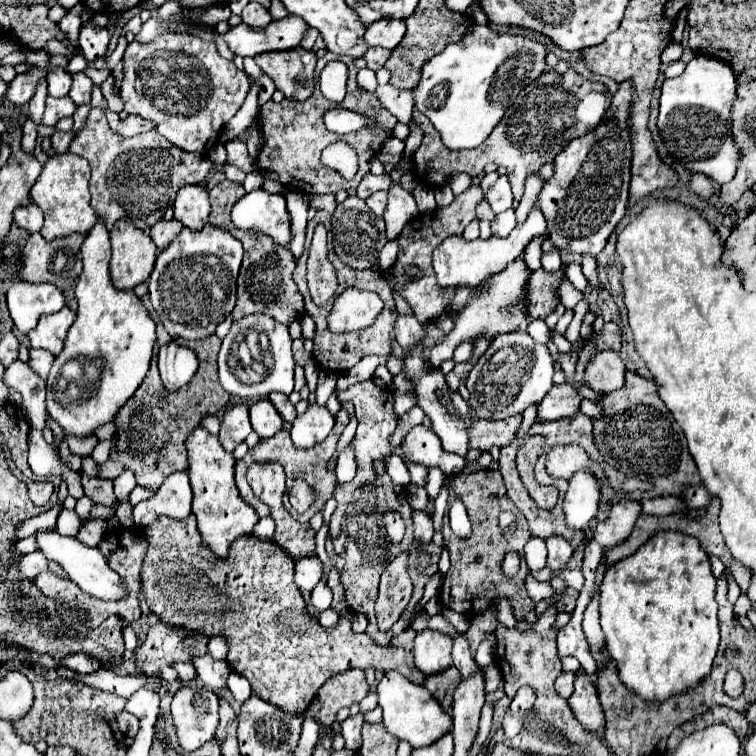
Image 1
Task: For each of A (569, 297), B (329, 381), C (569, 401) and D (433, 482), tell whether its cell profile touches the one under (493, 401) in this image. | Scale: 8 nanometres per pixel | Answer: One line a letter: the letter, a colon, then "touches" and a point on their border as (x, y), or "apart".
A: apart
B: apart
C: touches (545, 395)
D: apart

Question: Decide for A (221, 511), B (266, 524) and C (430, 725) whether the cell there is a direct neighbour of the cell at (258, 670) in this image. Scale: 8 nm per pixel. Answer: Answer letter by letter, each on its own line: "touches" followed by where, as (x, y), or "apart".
A: touches (206, 544)
B: touches (261, 538)
C: touches (404, 676)

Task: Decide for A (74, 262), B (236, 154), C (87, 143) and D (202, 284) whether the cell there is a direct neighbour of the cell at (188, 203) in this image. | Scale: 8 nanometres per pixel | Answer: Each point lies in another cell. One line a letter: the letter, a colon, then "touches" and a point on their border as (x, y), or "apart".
A: apart
B: apart
C: touches (182, 187)
D: touches (193, 229)

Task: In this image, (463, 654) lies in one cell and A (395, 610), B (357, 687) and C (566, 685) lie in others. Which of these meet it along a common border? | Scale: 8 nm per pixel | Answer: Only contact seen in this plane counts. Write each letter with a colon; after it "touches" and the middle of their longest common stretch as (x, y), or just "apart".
A: apart
B: apart
C: apart

